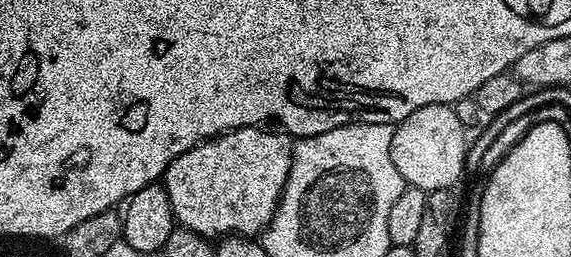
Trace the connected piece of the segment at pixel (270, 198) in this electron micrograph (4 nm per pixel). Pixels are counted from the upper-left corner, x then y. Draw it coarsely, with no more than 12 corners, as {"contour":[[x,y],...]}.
{"contour":[[287,132],[201,141],[162,184],[183,228],[263,234],[292,166]]}

